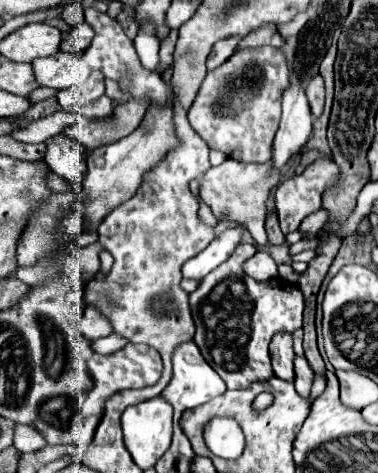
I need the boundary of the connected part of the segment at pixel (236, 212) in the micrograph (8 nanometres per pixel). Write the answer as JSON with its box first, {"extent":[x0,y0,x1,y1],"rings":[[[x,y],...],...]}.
{"extent":[199,148,303,246],"rings":[[[303,148],[295,156],[291,156],[291,160],[283,168],[279,168],[279,172],[271,172],[271,160],[265,164],[245,164],[245,162],[227,158],[223,164],[211,166],[199,178],[199,198],[201,198],[201,202],[205,202],[213,210],[215,218],[231,220],[231,222],[243,222],[247,226],[247,230],[251,232],[251,236],[255,238],[255,242],[259,246],[265,246],[265,244],[269,244],[265,228],[263,228],[265,216],[267,216],[265,202],[269,198],[271,188],[275,188],[281,182],[283,174],[293,166],[293,160],[301,152],[303,152]]]}

